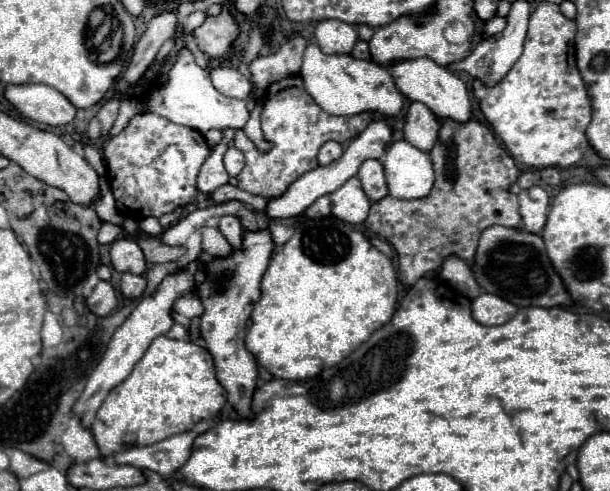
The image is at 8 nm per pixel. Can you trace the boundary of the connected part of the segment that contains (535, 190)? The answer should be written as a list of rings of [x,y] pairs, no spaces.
[[[532,186],[528,190],[522,190],[518,194],[518,200],[520,200],[520,216],[524,230],[532,234],[540,234],[550,210],[550,198],[546,190],[540,186]]]

